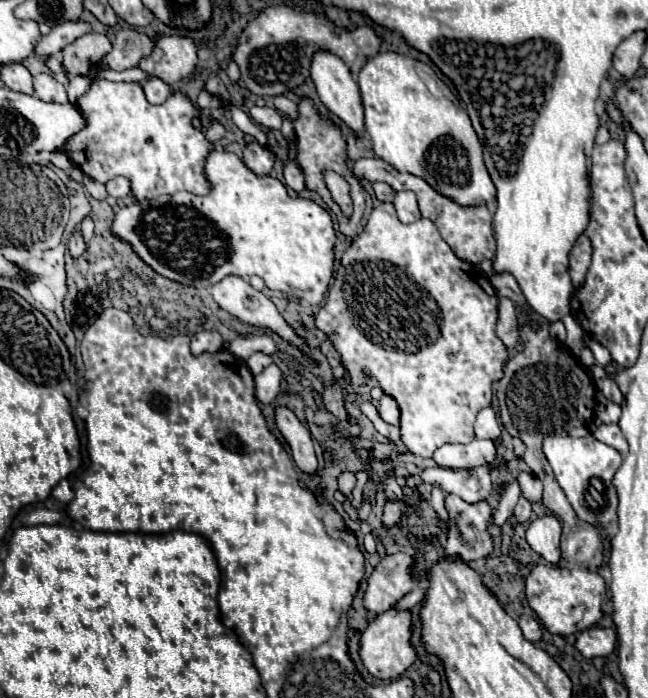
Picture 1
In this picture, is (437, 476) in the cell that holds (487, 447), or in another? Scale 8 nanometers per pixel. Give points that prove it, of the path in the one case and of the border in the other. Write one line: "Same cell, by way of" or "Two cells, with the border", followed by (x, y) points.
Two cells, with the border (438, 466), (454, 470), (467, 470), (475, 467), (487, 466), (491, 470)

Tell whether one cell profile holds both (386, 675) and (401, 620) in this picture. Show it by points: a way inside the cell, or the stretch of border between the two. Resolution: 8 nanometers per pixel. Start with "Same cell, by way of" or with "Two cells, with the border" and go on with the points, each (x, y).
Same cell, by way of (389, 646)

